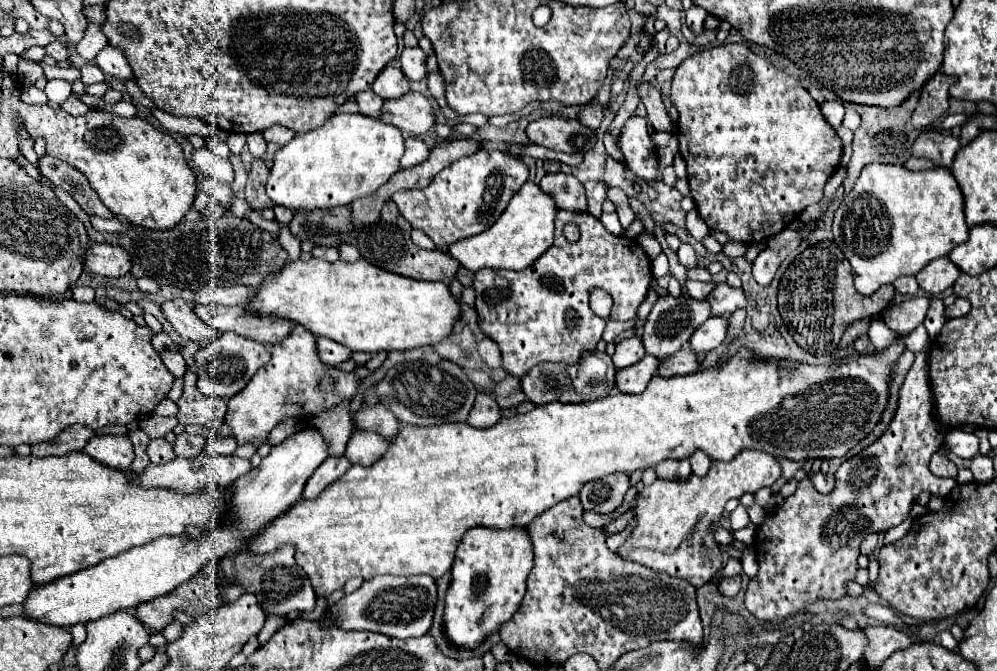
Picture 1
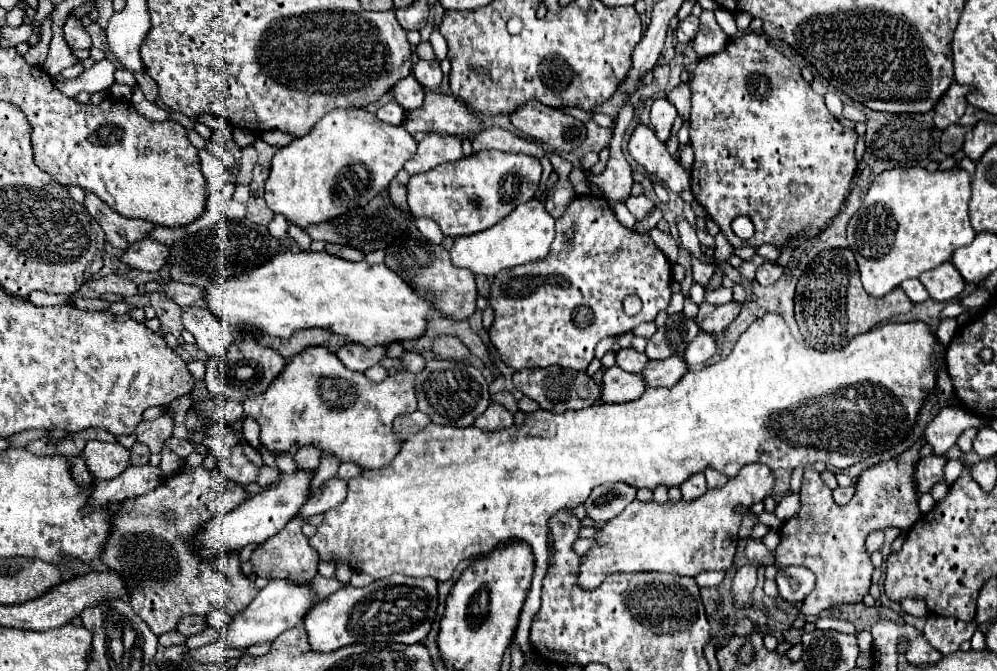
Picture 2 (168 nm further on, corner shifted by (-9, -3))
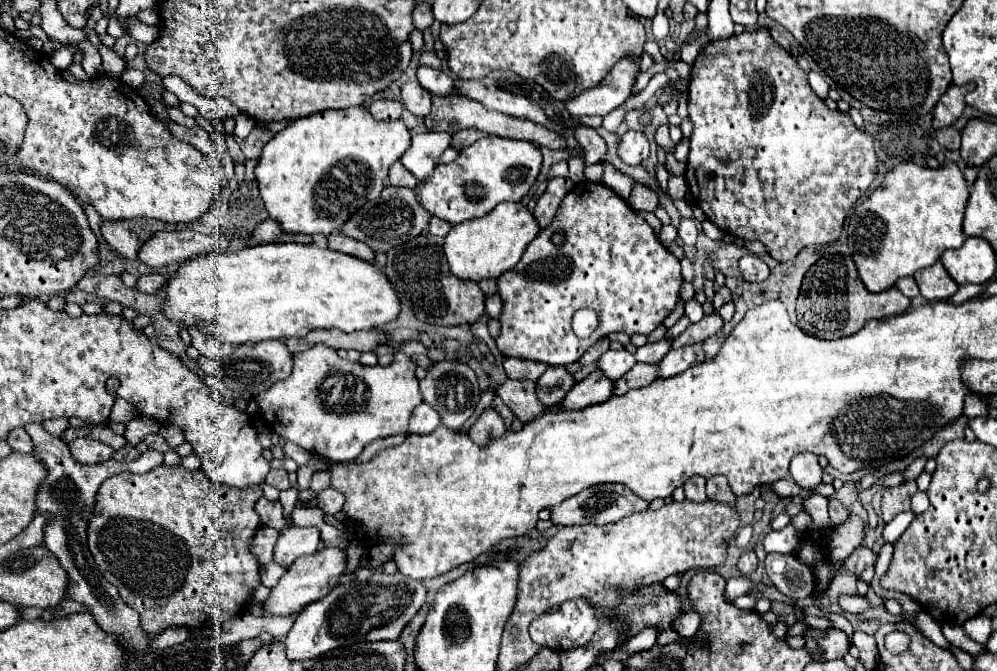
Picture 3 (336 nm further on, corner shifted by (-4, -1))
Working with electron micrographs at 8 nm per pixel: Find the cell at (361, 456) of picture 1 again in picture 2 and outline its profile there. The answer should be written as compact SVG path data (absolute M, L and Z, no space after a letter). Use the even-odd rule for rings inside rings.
M342 462L336 476L344 478L344 480L350 480L350 478L360 476L360 474L362 474L362 466L360 466L360 464L354 464L354 462Z

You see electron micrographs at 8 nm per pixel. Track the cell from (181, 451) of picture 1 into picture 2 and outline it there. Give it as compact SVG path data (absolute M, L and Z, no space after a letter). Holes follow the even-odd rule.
M170 438L168 440L168 446L172 448L172 452L176 452L180 458L186 458L192 450L194 450L194 444L190 440L178 440L178 438Z

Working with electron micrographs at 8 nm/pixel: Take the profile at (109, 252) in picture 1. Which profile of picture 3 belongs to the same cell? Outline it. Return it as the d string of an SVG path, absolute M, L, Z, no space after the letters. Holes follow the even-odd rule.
M185 228L179 232L157 232L141 246L139 260L147 266L167 266L215 250L217 240L213 236Z

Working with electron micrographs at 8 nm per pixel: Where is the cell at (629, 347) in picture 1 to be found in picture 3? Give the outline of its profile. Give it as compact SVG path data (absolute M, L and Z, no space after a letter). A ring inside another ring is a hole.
M625 348L623 350L607 350L599 360L597 368L611 380L621 378L625 372L629 372L635 366L635 356L629 354Z

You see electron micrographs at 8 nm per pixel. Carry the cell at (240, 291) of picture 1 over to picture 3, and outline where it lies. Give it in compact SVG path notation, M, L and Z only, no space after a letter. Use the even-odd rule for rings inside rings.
M143 274L137 278L137 284L135 288L137 290L143 290L143 292L149 292L149 294L157 294L161 284L167 282L167 276L161 276L161 274Z

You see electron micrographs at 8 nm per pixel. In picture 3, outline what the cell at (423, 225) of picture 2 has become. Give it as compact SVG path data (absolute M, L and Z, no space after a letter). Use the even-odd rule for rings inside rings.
M433 216L429 222L429 232L435 236L445 236L449 232L449 228L451 228L449 222L445 222L443 218L437 218L437 216Z

